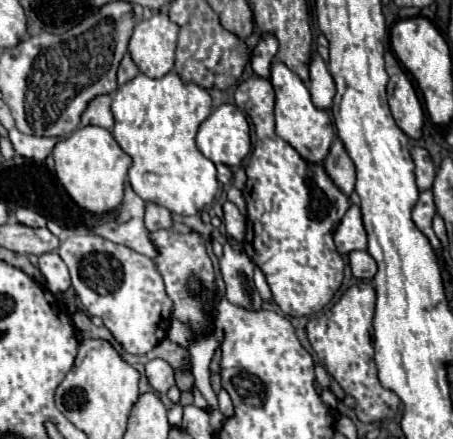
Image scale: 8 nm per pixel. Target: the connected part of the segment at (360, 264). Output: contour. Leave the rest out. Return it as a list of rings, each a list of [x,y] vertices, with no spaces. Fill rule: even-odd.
[[[357,250],[351,252],[349,254],[349,266],[353,270],[353,276],[361,278],[361,280],[371,280],[377,272],[377,264],[369,256],[369,252],[357,252]]]

